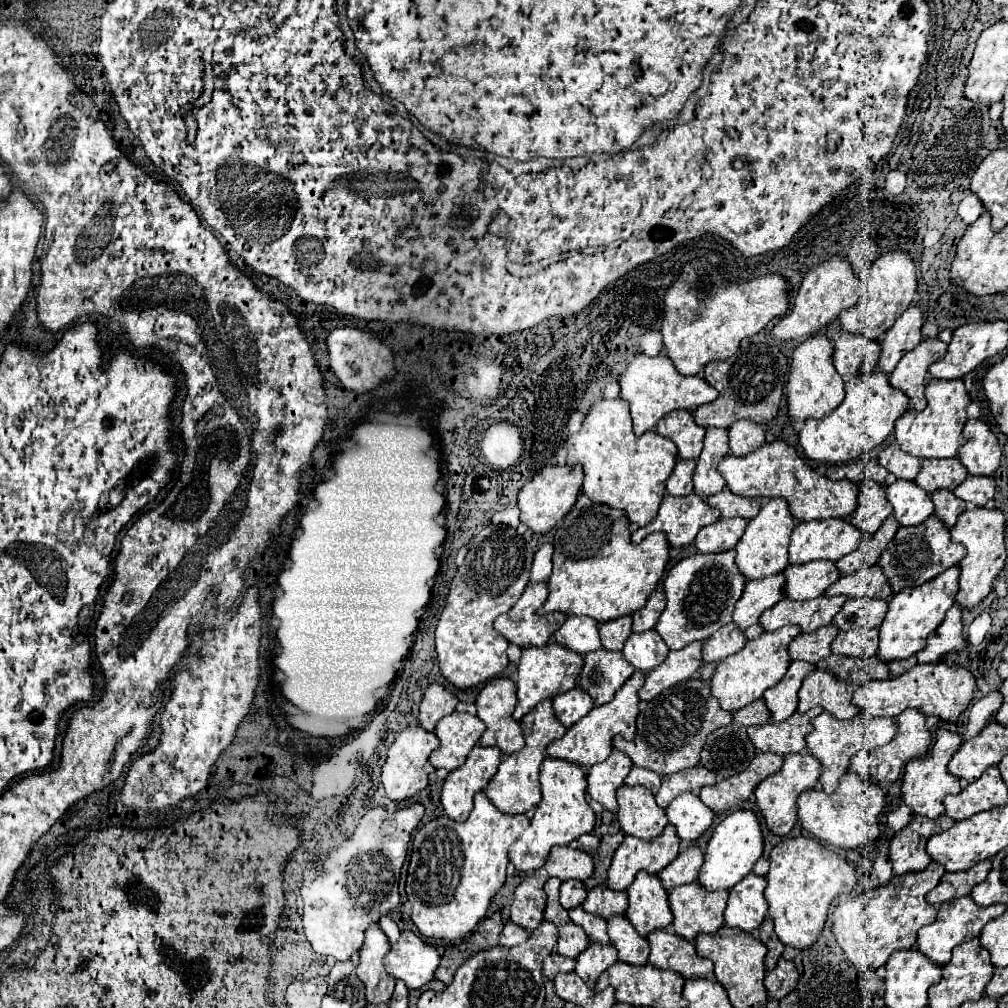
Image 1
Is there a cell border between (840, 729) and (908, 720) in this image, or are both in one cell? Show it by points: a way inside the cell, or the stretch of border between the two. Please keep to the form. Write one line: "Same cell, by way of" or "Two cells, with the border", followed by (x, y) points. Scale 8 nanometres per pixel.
Two cells, with the border (870, 751), (885, 746), (894, 739), (894, 736), (897, 732), (897, 724), (895, 719)

